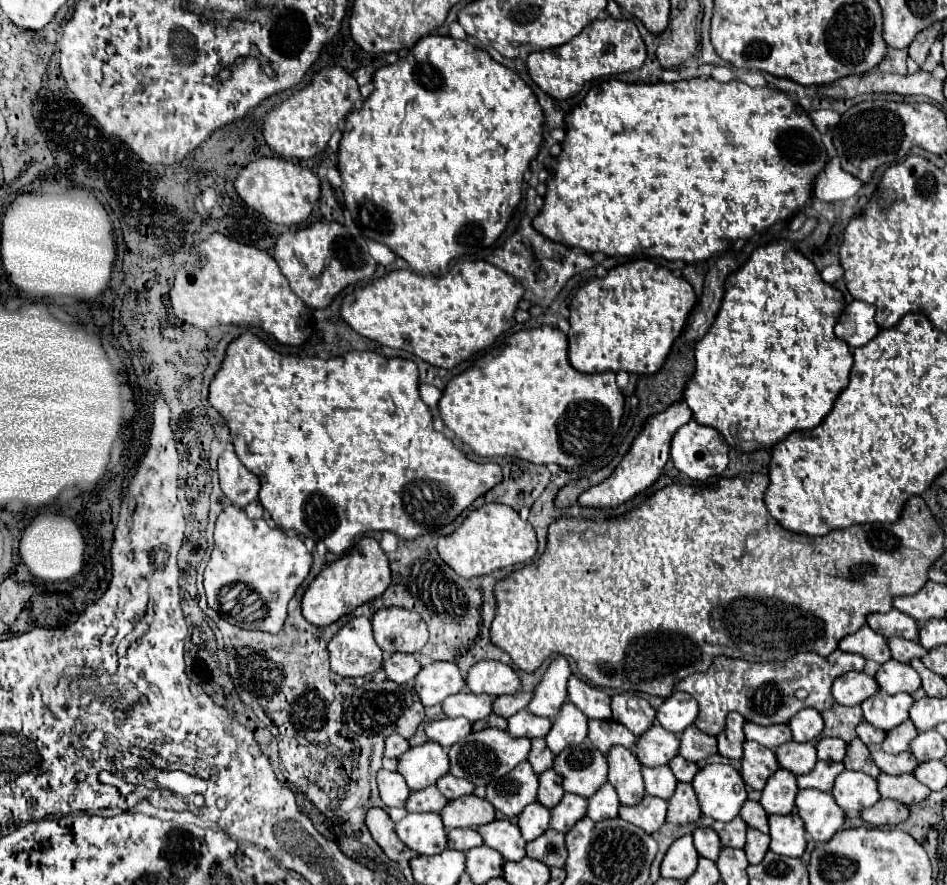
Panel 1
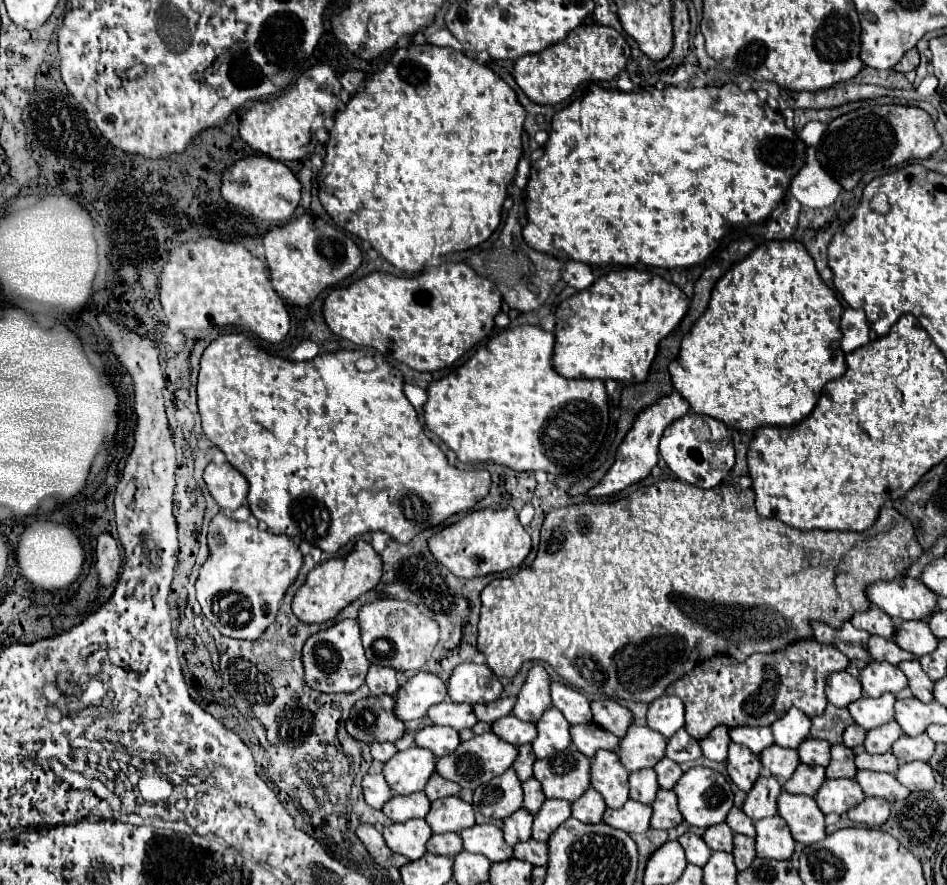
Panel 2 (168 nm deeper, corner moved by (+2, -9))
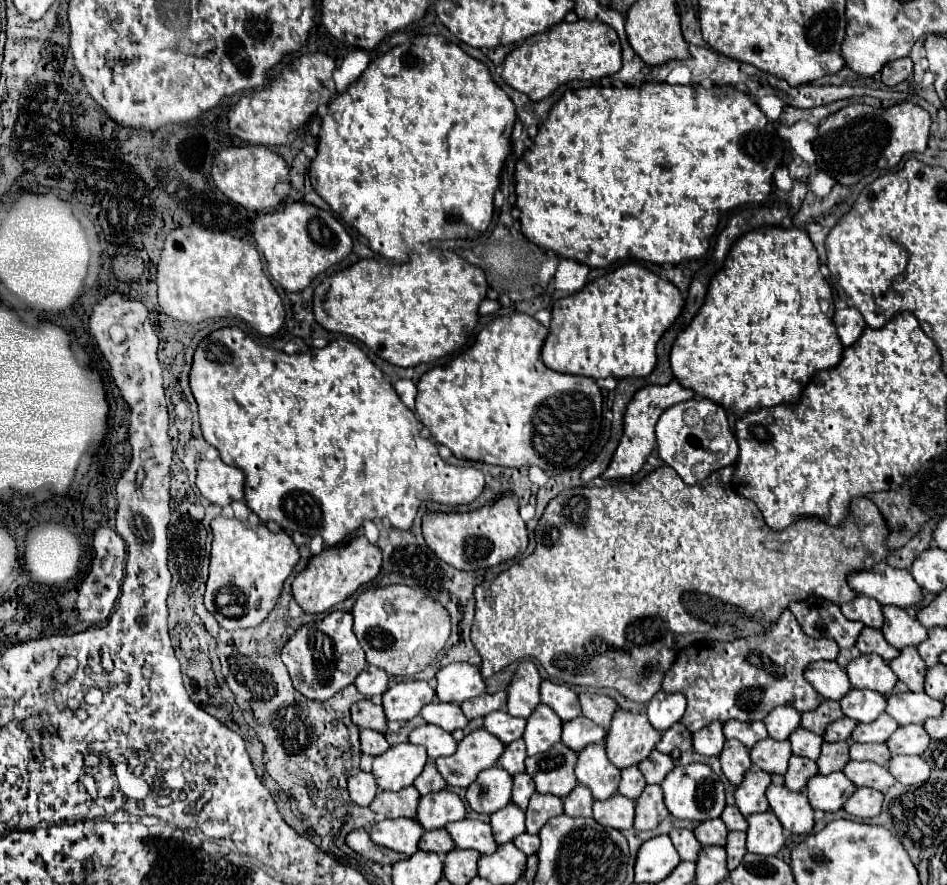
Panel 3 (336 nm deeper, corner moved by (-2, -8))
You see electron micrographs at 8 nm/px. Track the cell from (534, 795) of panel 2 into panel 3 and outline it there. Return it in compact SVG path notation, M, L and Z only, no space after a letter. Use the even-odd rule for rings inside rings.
M519 773L513 777L513 803L517 807L525 811L533 793L535 793L535 783L531 781L529 773Z

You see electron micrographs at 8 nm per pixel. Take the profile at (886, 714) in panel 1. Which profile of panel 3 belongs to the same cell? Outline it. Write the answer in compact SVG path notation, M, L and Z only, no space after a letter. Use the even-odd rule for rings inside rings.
M851 689L847 697L841 699L843 713L855 719L857 723L875 721L881 713L885 713L885 707L887 707L887 697L871 689Z

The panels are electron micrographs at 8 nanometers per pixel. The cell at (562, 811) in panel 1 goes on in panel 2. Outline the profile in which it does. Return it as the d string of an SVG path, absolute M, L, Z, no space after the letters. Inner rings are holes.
M545 800L541 810L533 816L531 836L539 842L547 842L551 830L561 826L571 816L571 804L567 800Z

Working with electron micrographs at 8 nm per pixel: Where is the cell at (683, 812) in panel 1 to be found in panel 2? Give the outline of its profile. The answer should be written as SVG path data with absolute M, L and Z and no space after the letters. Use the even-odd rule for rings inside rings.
M659 790L655 800L651 802L651 828L671 828L671 826L677 826L683 818L675 806L675 792L673 790Z

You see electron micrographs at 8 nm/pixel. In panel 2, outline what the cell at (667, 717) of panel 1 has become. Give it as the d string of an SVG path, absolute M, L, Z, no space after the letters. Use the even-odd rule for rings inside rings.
M661 696L649 704L647 726L665 738L671 738L685 724L683 702L677 696Z

